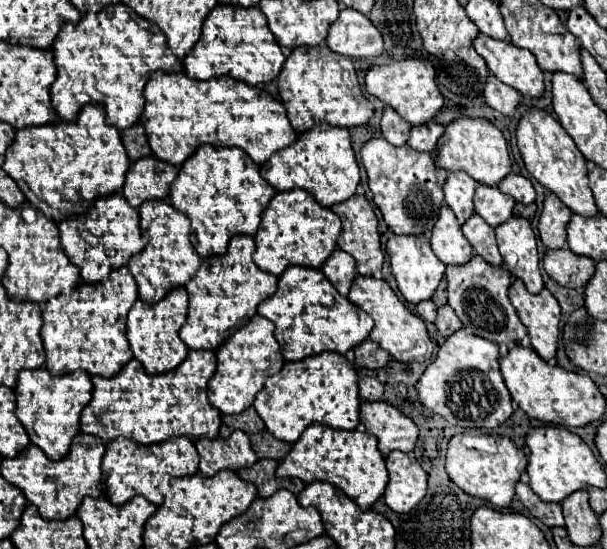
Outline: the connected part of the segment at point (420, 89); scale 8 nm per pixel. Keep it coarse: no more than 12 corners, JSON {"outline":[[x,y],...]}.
{"outline":[[430,61],[374,65],[366,91],[410,125],[432,121],[444,99]]}

